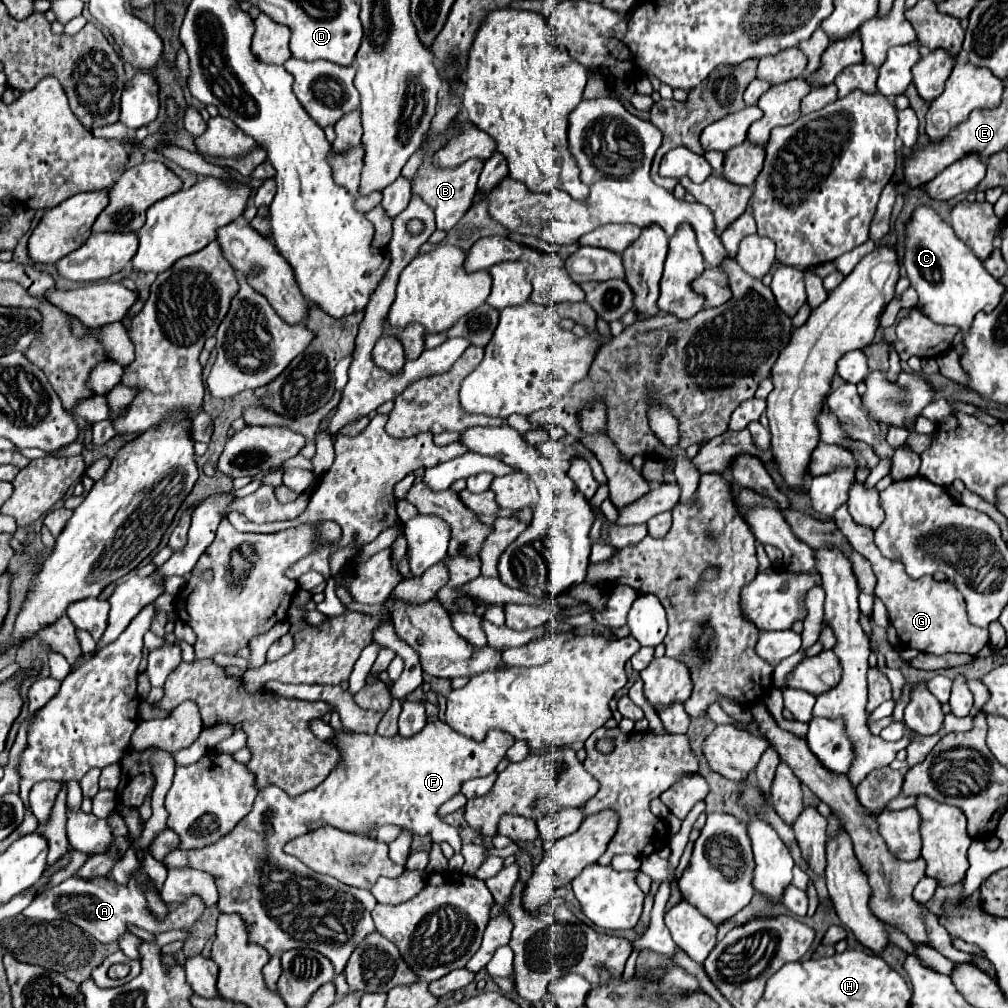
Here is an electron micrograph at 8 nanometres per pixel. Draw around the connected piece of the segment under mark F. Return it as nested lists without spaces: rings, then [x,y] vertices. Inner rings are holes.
[[[446,722],[426,724],[424,730],[412,738],[384,738],[378,734],[344,732],[336,732],[336,736],[338,742],[334,744],[342,752],[342,762],[324,780],[324,784],[296,798],[290,798],[278,786],[268,786],[266,790],[258,792],[252,812],[230,834],[220,838],[216,844],[200,850],[174,850],[162,860],[162,864],[166,866],[166,870],[194,868],[212,874],[218,888],[218,910],[222,914],[240,914],[240,918],[246,924],[246,930],[250,932],[248,942],[262,946],[270,956],[282,954],[292,948],[310,948],[326,956],[332,962],[334,972],[342,974],[350,954],[354,952],[354,946],[358,946],[362,938],[374,932],[374,922],[370,914],[376,906],[376,900],[368,890],[352,888],[338,882],[332,876],[316,874],[298,858],[284,854],[284,844],[290,838],[304,834],[306,822],[324,820],[334,828],[350,832],[360,832],[364,828],[376,830],[382,824],[398,824],[410,828],[414,834],[428,834],[434,842],[448,842],[454,848],[454,852],[460,852],[462,842],[458,830],[444,824],[444,820],[438,818],[436,812],[444,802],[448,802],[452,796],[460,792],[466,780],[492,774],[498,762],[504,758],[506,750],[514,744],[514,738],[500,730],[488,730],[484,742],[474,742],[454,732]]]

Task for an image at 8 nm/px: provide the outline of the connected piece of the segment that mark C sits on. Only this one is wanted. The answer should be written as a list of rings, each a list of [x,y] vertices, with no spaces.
[[[918,206],[914,210],[914,216],[908,224],[904,266],[920,296],[918,308],[930,320],[958,326],[962,332],[970,330],[970,324],[980,310],[992,312],[1006,290],[984,270],[984,264],[974,256],[974,252],[930,206]]]

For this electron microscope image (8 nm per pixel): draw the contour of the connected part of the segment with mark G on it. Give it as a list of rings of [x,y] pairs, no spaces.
[[[842,504],[834,512],[834,522],[840,528],[840,532],[848,538],[852,548],[872,564],[872,570],[878,578],[874,594],[886,604],[890,624],[896,628],[900,644],[904,648],[916,648],[920,652],[928,652],[928,654],[936,654],[936,656],[948,654],[948,652],[976,656],[988,644],[988,630],[970,624],[966,606],[964,606],[964,598],[952,582],[948,582],[948,580],[936,582],[932,576],[922,576],[920,580],[908,578],[902,562],[884,558],[882,552],[876,548],[874,532],[870,528],[856,524],[850,518],[846,504]]]

